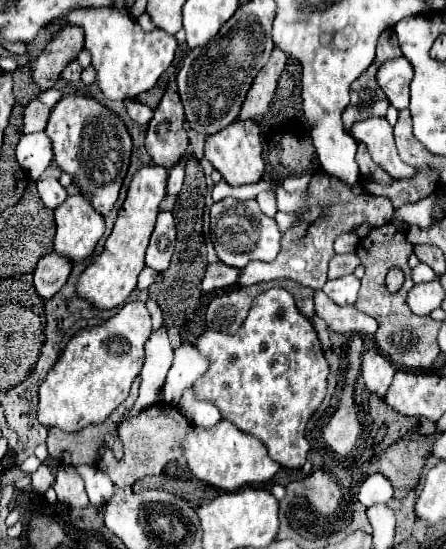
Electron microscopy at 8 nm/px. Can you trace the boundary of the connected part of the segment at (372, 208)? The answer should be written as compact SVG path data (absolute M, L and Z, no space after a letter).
M319 171L313 175L309 189L307 189L307 201L305 211L297 211L295 223L291 229L287 229L281 235L281 251L275 261L263 263L263 261L251 261L243 273L239 285L253 285L261 281L273 281L273 279L291 279L297 281L303 287L321 289L327 283L327 265L331 257L335 255L333 243L341 233L351 233L359 225L369 223L371 227L379 227L391 221L393 207L387 197L375 197L359 193L355 195L353 185L347 185L339 181L337 177L331 177L325 171Z

